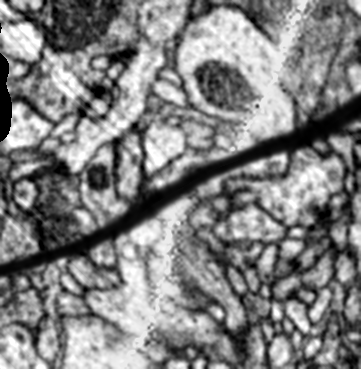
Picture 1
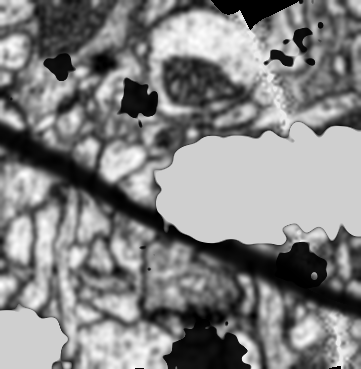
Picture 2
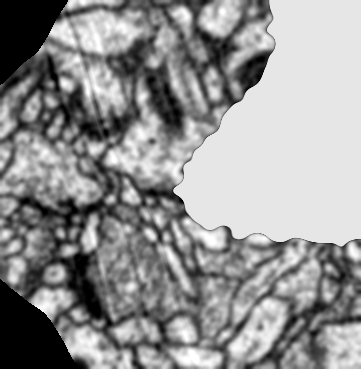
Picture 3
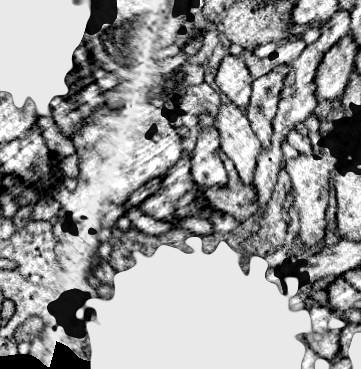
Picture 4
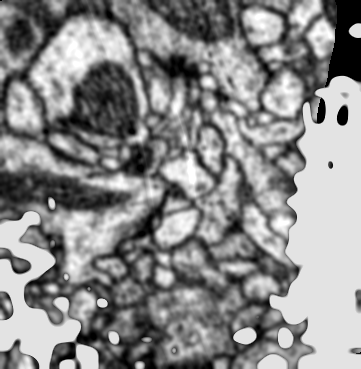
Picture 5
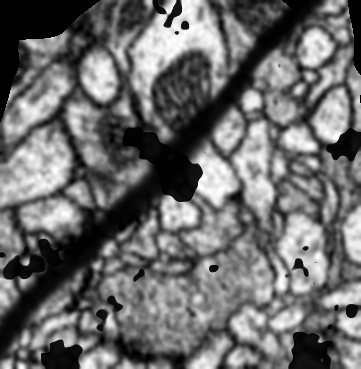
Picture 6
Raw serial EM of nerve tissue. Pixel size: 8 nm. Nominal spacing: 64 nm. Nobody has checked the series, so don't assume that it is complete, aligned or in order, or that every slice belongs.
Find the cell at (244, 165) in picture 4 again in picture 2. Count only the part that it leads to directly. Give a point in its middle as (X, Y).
(115, 162)

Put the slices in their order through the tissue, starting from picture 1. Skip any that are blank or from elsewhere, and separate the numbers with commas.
1, 2, 5, 3, 6, 4

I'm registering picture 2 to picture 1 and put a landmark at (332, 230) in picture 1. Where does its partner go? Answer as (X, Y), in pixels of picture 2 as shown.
(332, 273)

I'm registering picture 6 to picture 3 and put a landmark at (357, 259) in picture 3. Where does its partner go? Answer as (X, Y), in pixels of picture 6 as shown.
(309, 143)

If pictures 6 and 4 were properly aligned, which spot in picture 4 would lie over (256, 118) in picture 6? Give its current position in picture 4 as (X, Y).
(260, 78)

